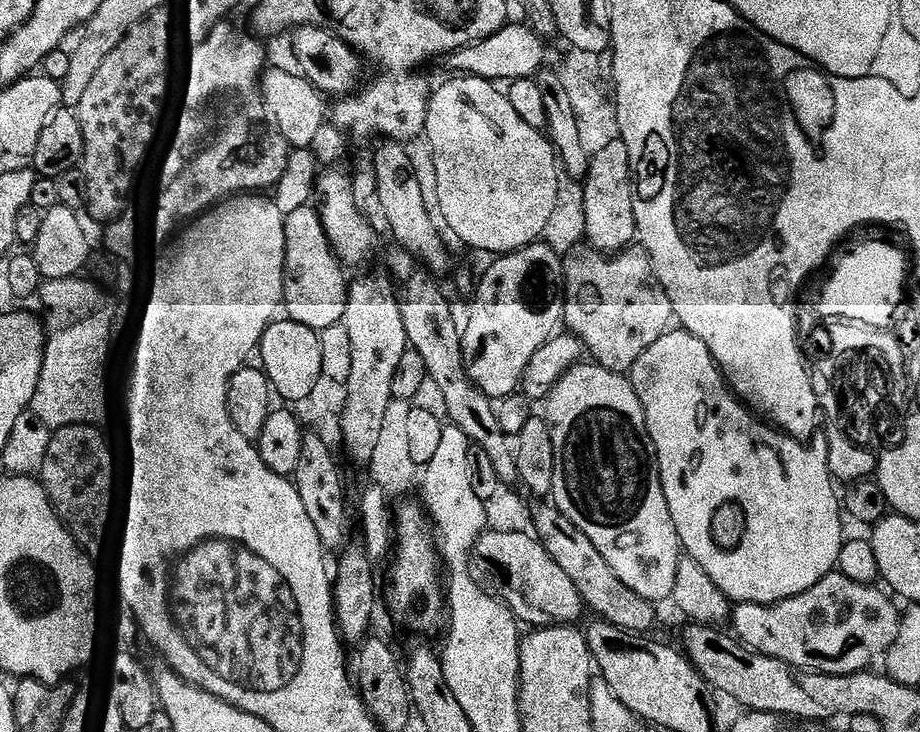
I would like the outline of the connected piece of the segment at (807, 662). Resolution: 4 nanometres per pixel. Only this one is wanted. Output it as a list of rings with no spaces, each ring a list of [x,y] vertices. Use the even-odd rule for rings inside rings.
[[[837,570],[831,572],[824,581],[818,586],[811,588],[809,592],[802,596],[795,596],[790,600],[784,600],[781,604],[736,604],[734,608],[734,616],[736,612],[736,632],[741,644],[753,648],[756,652],[766,654],[770,658],[778,658],[782,662],[786,662],[795,668],[802,668],[805,672],[821,672],[827,676],[853,676],[859,672],[869,671],[873,667],[872,664],[876,659],[883,657],[891,648],[893,642],[898,638],[900,633],[900,621],[902,619],[901,609],[896,609],[894,605],[888,601],[889,593],[887,591],[879,592],[878,589],[872,588],[871,583],[860,584],[856,580],[851,580],[849,576]]]

